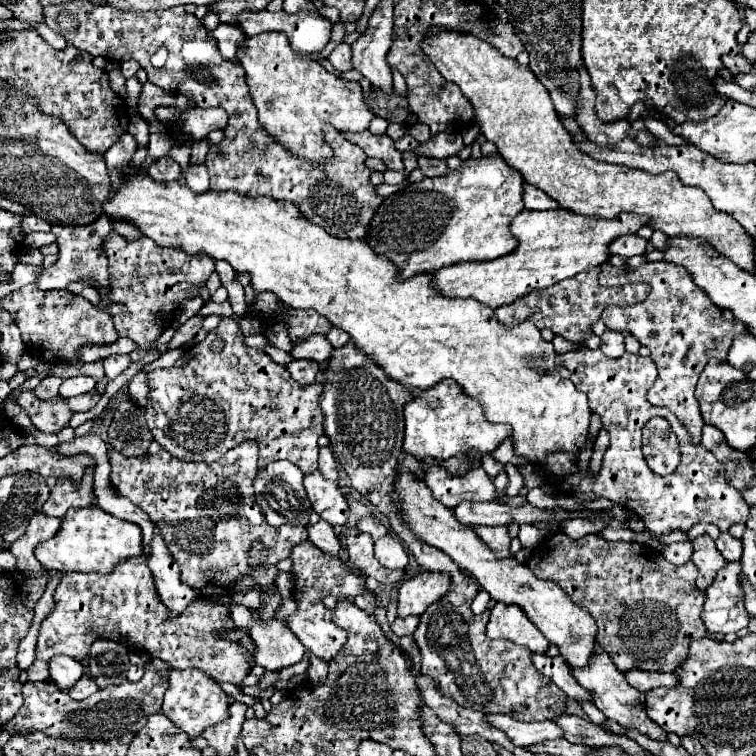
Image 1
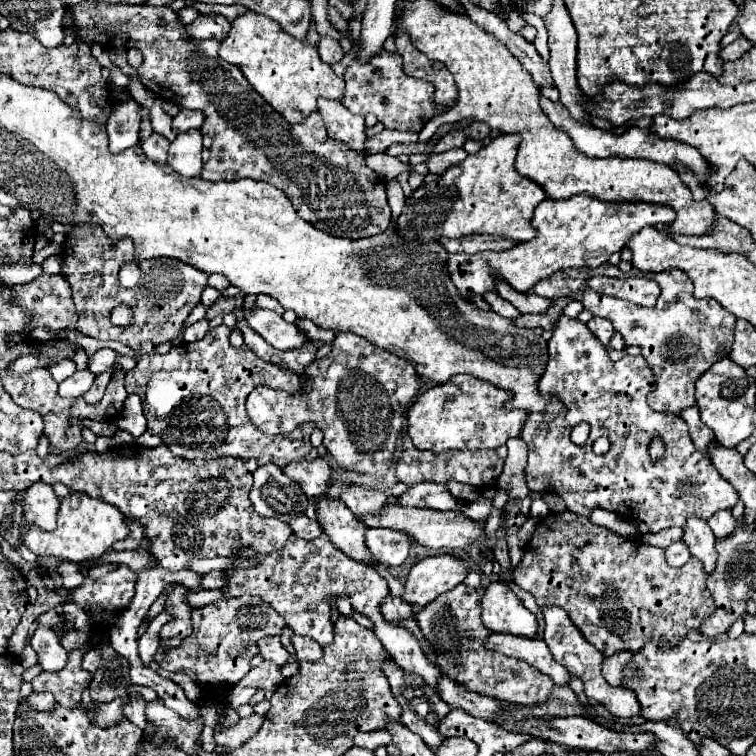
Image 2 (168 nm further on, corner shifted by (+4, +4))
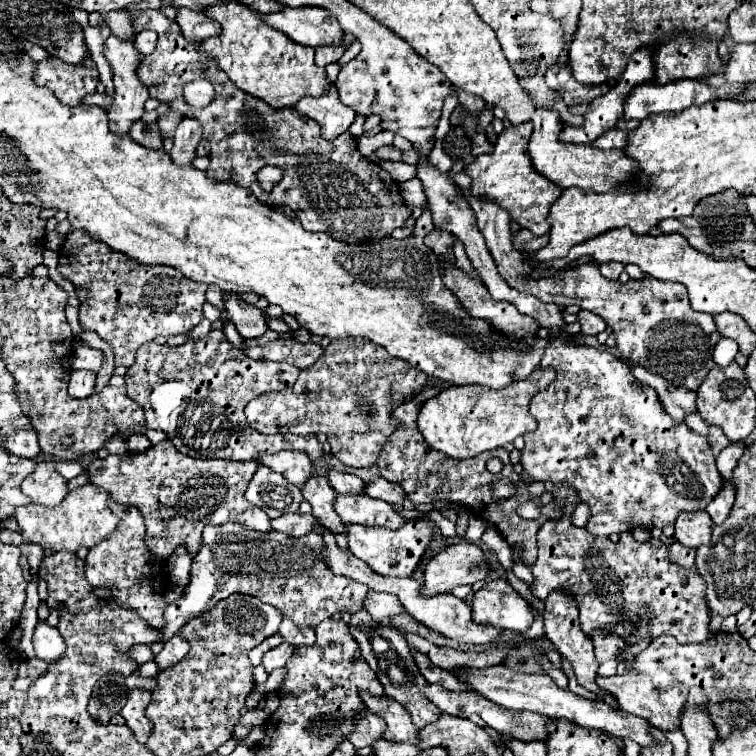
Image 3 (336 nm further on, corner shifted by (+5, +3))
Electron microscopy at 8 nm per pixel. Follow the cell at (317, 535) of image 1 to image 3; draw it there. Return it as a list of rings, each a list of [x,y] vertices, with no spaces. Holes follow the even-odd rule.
[[[299,512],[289,514],[289,516],[279,516],[279,518],[271,520],[273,530],[285,532],[285,534],[297,536],[297,538],[311,532],[313,524],[315,524],[315,518],[311,514],[299,514]]]

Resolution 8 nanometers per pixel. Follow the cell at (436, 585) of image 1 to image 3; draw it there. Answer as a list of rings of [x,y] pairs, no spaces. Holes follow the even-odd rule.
[[[457,542],[433,556],[425,568],[423,594],[451,592],[459,584],[473,584],[489,576],[485,552],[471,542]]]

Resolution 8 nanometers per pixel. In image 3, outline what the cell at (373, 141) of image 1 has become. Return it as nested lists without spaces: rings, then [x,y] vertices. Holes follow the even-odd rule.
[[[335,84],[329,86],[329,92],[325,92],[325,96],[317,96],[317,98],[305,96],[293,108],[301,116],[315,120],[321,126],[321,136],[325,140],[337,138],[343,130],[347,130],[353,124],[357,116],[349,106],[341,104]]]

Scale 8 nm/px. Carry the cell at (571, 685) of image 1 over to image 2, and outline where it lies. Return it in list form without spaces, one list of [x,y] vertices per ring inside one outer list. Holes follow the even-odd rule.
[[[492,633],[486,639],[486,647],[492,651],[498,651],[502,655],[510,655],[516,659],[526,659],[532,667],[538,667],[542,673],[550,675],[556,685],[568,685],[570,683],[570,673],[560,665],[554,663],[552,653],[548,651],[546,643],[542,639],[522,639],[514,635],[498,635]]]

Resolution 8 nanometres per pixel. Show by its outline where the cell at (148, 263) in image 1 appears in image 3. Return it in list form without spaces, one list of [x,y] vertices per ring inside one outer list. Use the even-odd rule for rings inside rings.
[[[73,230],[67,236],[59,250],[57,268],[73,286],[89,292],[89,300],[81,302],[81,328],[93,330],[111,342],[117,366],[131,366],[141,344],[157,336],[183,334],[195,328],[203,318],[205,284],[193,282],[169,266],[137,264],[133,258],[113,252],[107,244],[95,242],[87,232]]]

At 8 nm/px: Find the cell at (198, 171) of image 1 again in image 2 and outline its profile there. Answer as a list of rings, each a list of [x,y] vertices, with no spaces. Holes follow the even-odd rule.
[[[196,129],[178,133],[168,151],[168,165],[182,177],[198,177],[202,171],[202,133]]]

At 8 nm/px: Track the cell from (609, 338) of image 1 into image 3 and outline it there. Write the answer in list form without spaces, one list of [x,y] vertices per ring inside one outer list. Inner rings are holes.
[[[581,310],[581,312],[577,314],[577,318],[579,318],[579,324],[581,324],[581,332],[583,332],[583,334],[597,336],[597,334],[603,332],[605,326],[607,326],[603,318],[599,318],[597,314],[587,312],[587,310]]]

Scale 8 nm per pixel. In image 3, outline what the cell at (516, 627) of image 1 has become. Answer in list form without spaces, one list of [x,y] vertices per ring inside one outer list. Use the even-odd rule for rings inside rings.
[[[505,578],[485,582],[473,596],[471,612],[473,620],[479,624],[489,624],[499,630],[513,630],[519,634],[525,632],[535,620],[529,604]]]

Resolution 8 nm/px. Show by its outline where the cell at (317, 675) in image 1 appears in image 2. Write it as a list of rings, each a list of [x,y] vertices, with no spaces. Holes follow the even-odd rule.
[[[294,635],[292,645],[294,645],[298,661],[318,661],[322,657],[322,647],[316,641],[312,641],[310,637]]]

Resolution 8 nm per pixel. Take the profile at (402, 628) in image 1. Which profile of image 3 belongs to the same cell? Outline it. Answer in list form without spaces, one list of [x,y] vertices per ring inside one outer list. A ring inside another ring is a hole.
[[[369,590],[369,592],[367,592],[363,608],[365,608],[365,610],[373,616],[373,620],[377,620],[377,622],[383,622],[383,620],[387,620],[389,616],[395,616],[395,614],[401,614],[401,612],[403,612],[401,602],[397,600],[397,596],[393,596],[393,594],[381,594],[381,592],[375,592],[375,590]]]

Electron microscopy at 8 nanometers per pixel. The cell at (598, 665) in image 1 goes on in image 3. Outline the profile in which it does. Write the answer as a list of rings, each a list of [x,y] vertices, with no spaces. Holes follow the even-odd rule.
[[[551,592],[547,596],[547,600],[545,600],[545,636],[557,646],[561,656],[567,658],[573,664],[573,672],[577,676],[577,682],[583,688],[587,688],[591,692],[603,692],[595,684],[597,660],[595,660],[595,654],[593,654],[593,642],[591,642],[589,636],[585,636],[585,632],[581,632],[577,602],[573,600],[573,596],[569,596],[565,592]]]

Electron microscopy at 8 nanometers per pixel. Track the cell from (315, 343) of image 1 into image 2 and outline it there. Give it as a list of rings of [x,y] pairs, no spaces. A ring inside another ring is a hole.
[[[252,307],[252,309],[244,309],[244,317],[256,333],[260,333],[272,347],[276,347],[280,351],[298,349],[298,347],[302,347],[302,343],[310,341],[308,335],[302,329],[298,329],[298,325],[286,323],[274,311],[264,311],[264,309]]]

